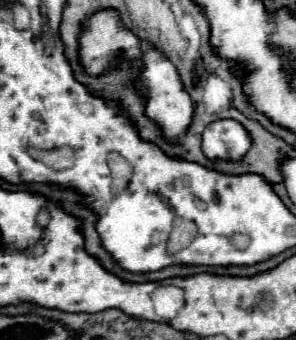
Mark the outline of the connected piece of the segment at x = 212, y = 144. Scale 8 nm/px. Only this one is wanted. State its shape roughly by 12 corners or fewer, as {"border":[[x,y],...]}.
{"border":[[234,119],[206,125],[208,159],[238,161],[252,147],[246,127]]}

